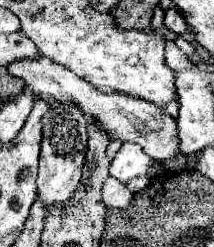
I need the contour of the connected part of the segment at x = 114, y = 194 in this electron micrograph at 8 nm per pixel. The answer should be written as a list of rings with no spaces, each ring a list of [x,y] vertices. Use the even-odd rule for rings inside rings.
[[[119,185],[119,189],[109,189],[109,195],[103,195],[103,201],[107,207],[127,207],[133,199],[133,193],[127,189],[127,185]]]

